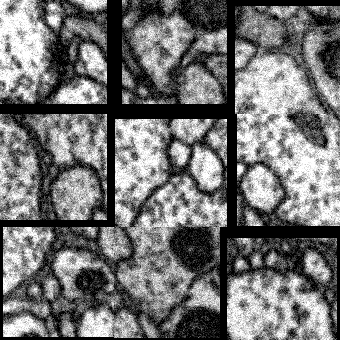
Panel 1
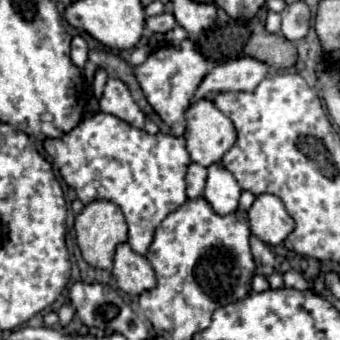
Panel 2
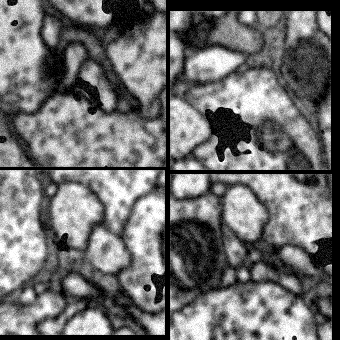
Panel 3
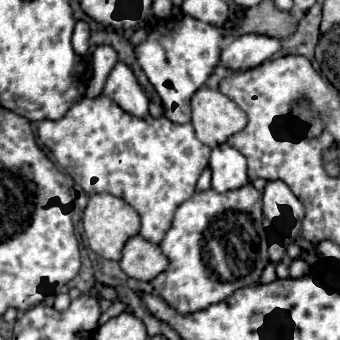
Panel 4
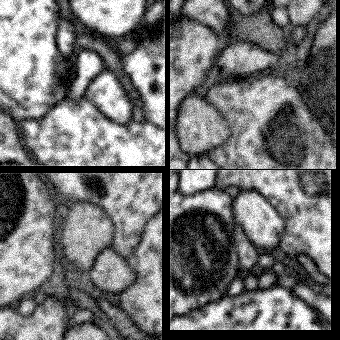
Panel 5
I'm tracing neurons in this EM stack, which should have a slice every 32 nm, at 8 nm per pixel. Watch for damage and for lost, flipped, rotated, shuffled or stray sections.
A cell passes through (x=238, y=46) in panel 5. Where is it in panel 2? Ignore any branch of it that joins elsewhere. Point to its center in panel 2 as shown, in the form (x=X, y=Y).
(x=244, y=75)

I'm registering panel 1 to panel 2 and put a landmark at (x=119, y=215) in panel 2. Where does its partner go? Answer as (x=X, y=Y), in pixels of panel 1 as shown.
(x=95, y=182)

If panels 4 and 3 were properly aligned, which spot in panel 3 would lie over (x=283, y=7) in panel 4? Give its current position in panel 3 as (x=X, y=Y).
(x=248, y=20)

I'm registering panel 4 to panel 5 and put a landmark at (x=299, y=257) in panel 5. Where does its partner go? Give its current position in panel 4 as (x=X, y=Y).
(x=323, y=246)

